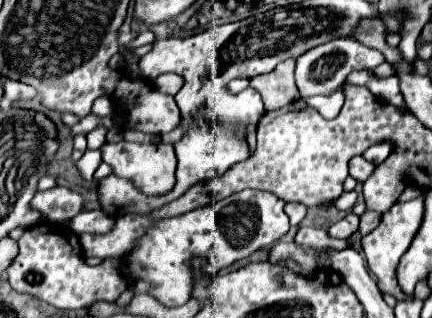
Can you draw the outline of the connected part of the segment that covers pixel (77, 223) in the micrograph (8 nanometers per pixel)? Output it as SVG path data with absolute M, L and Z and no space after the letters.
M84 210L70 220L70 228L76 234L108 234L114 228L114 218L104 210Z

